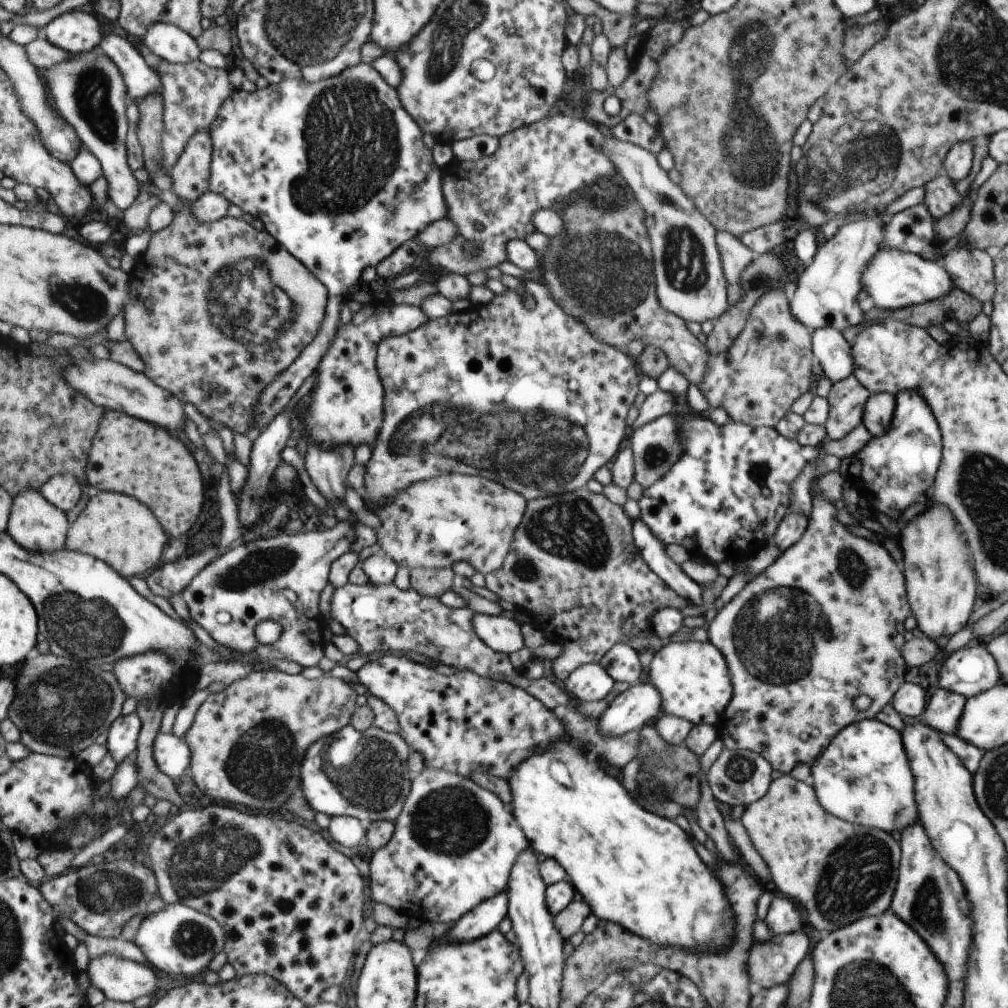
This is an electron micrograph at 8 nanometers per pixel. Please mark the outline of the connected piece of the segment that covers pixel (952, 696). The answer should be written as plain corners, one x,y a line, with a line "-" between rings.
936,689
929,702
925,705
919,719
924,724
939,731
941,734
955,736
959,718
965,706
965,697
948,690

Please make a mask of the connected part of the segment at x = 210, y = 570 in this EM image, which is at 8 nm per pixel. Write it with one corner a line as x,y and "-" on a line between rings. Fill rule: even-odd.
350,511
347,520
339,521
331,529
323,531
299,532
299,534
279,534
271,538
261,538
249,544
241,544
227,554
223,554
207,565
183,592
182,597
190,611
190,618
203,627
217,643
255,660
289,660
301,664
303,668
317,666
326,657
324,636
325,623
319,610
319,598
323,588
329,583
331,564
347,552
355,541
353,528
359,524
-
263,620
273,620
282,626
282,634
273,644
261,644
255,638
255,628

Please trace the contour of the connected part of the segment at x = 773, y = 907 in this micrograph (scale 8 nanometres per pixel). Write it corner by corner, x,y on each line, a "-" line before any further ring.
783,896
771,900
764,918
772,934
789,934
801,930
801,914
795,904

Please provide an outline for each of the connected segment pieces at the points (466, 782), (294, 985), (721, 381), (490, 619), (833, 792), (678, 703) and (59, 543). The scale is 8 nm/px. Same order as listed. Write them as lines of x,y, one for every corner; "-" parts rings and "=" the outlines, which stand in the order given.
421,769
411,777
404,806
394,820
389,842
373,851
368,863
369,896
414,920
459,920
477,905
505,892
516,857
528,848
528,840
511,810
484,787
453,771
=
209,805
202,809
180,811
177,815
164,821
161,828
157,828
154,839
150,844
150,858
153,862
153,870
160,882
160,895
168,904
185,903
187,906
201,911
203,914
217,919
225,929
227,946
224,952
227,962
233,967
238,976
247,974
267,974
277,978
281,984
285,984
309,1006
317,1006
322,1001
323,992
332,986
339,986
345,982
347,968
353,956
353,942
355,934
361,928
361,908
363,908
363,880
357,874
357,868
351,864
349,858
345,858
343,852
339,852
333,844
325,840
325,836
317,830
311,830
299,822
276,818
275,816
251,815
245,812
229,808
229,806
=
784,287
773,288
767,294
763,294
753,305
747,324
732,342
731,348
721,354
708,354
707,375
696,385
709,406
708,411
722,408
731,422
773,429
779,424
780,418
787,416
787,410
793,404
793,400
809,388
809,358
812,348
812,342
809,342
810,331
803,323
793,318
788,299
788,290
=
473,613
476,634
488,647
499,654
513,654
523,646
520,624
503,615
489,616
=
863,719
844,726
837,742
812,765
811,786
829,814
847,822
899,834
920,821
916,804
915,776
904,750
903,737
879,719
=
708,640
702,643
697,641
666,641
657,652
652,654
650,666
647,680
660,692
660,711
664,714
684,718
694,725
705,723
713,726
731,698
732,686
726,660
721,652
713,646
713,643
=
33,488
17,494
13,500
12,517
9,518
8,532
19,546
33,552
57,552
68,544
69,520
65,510
41,494
41,489

